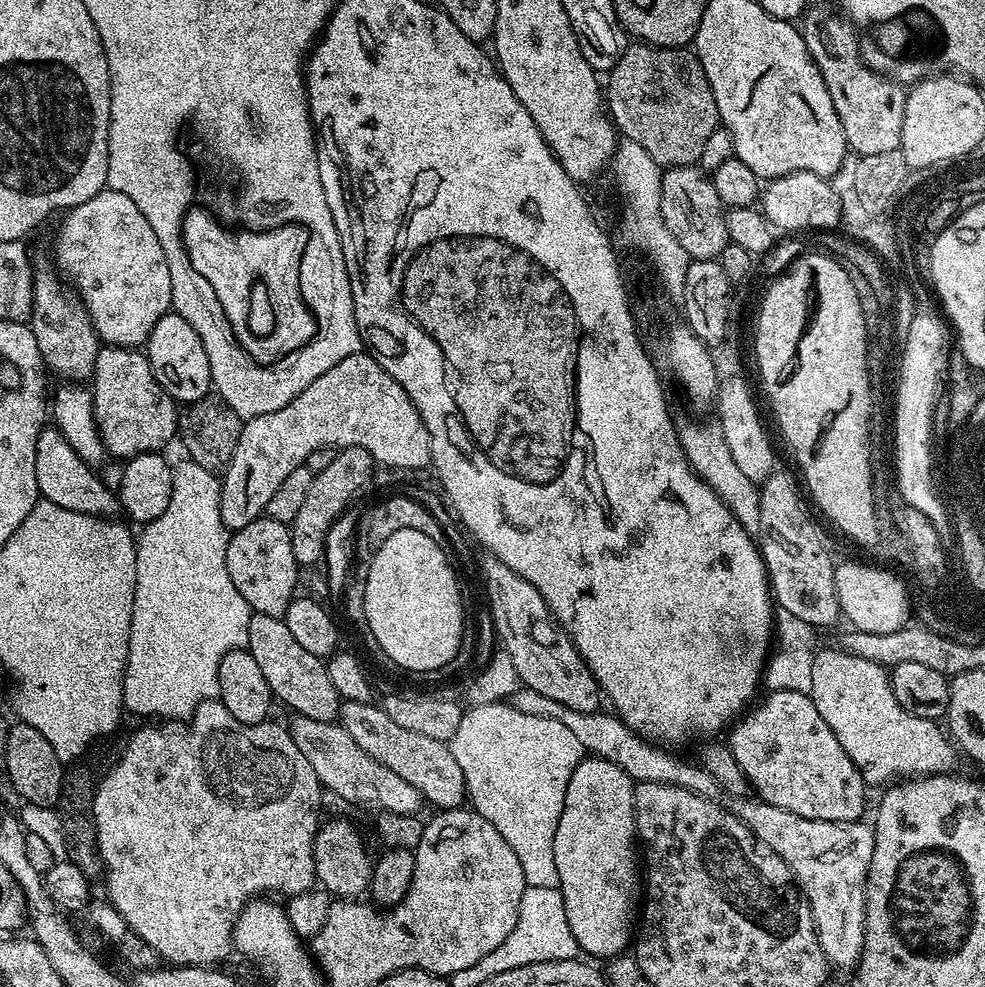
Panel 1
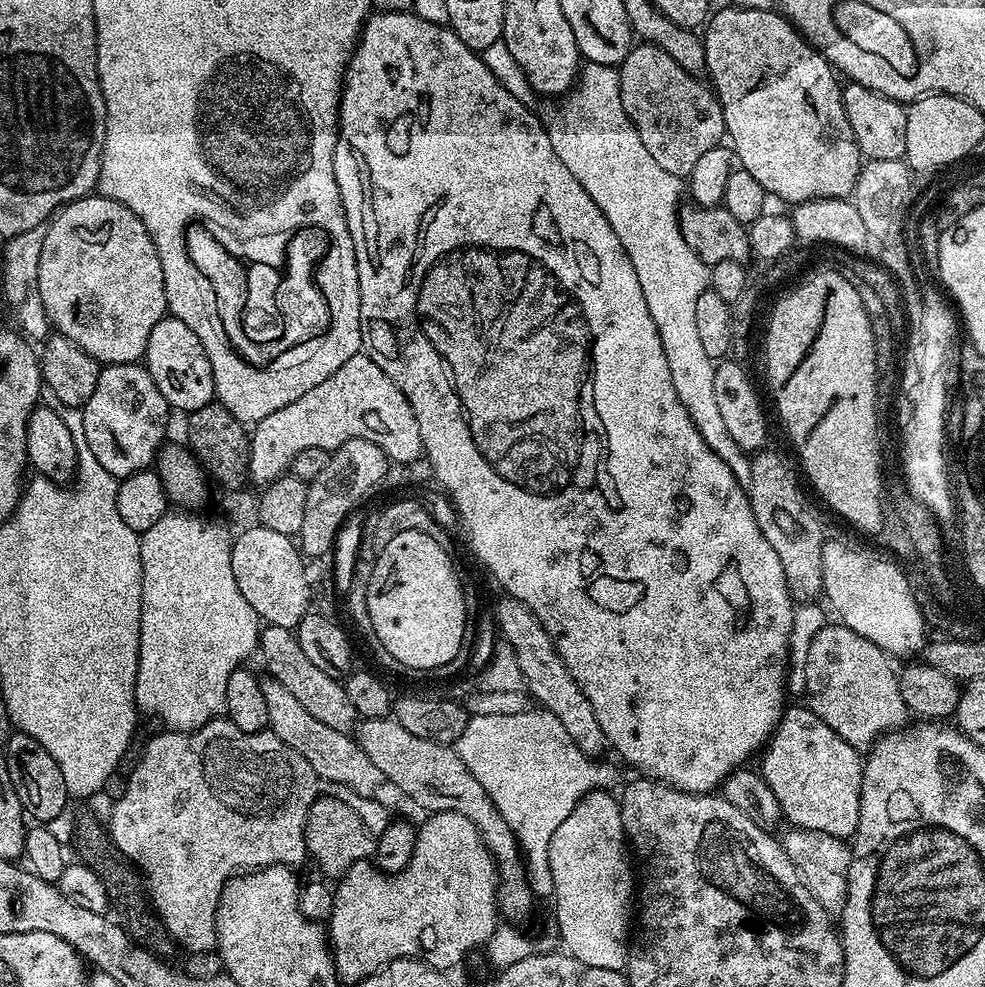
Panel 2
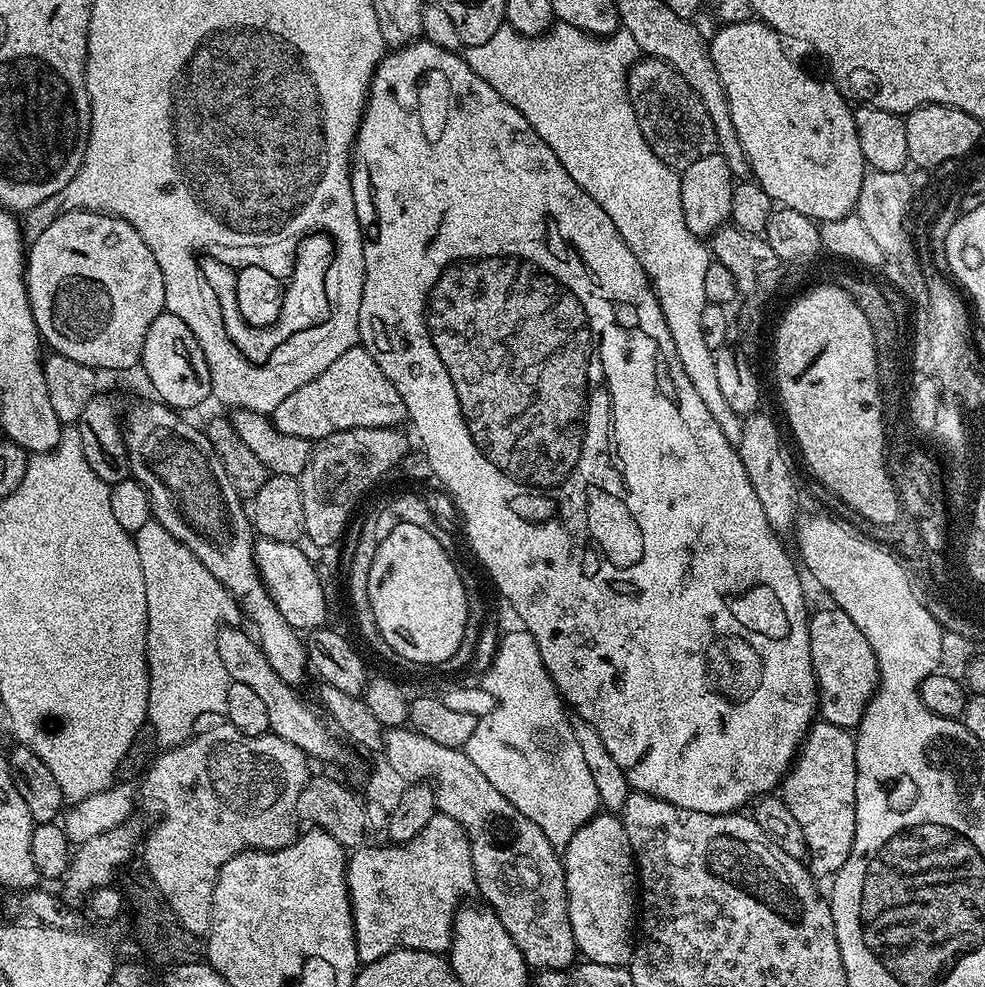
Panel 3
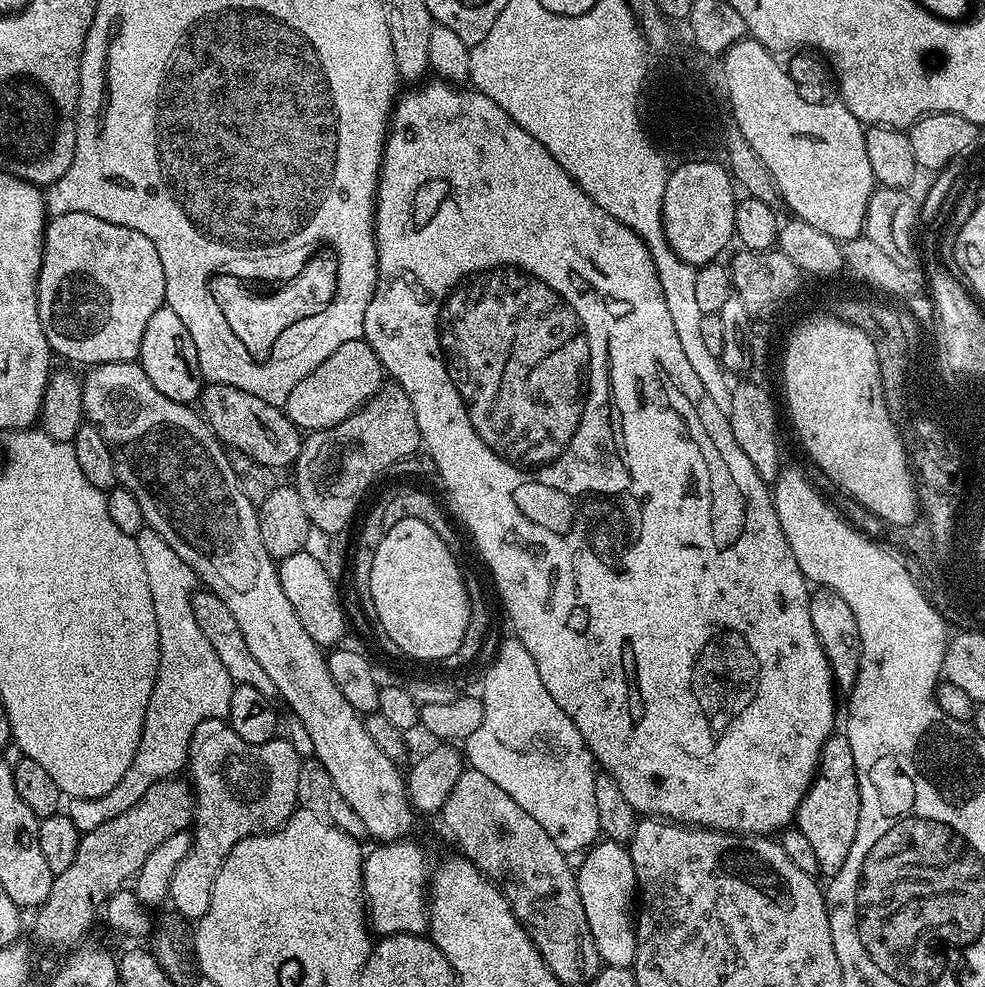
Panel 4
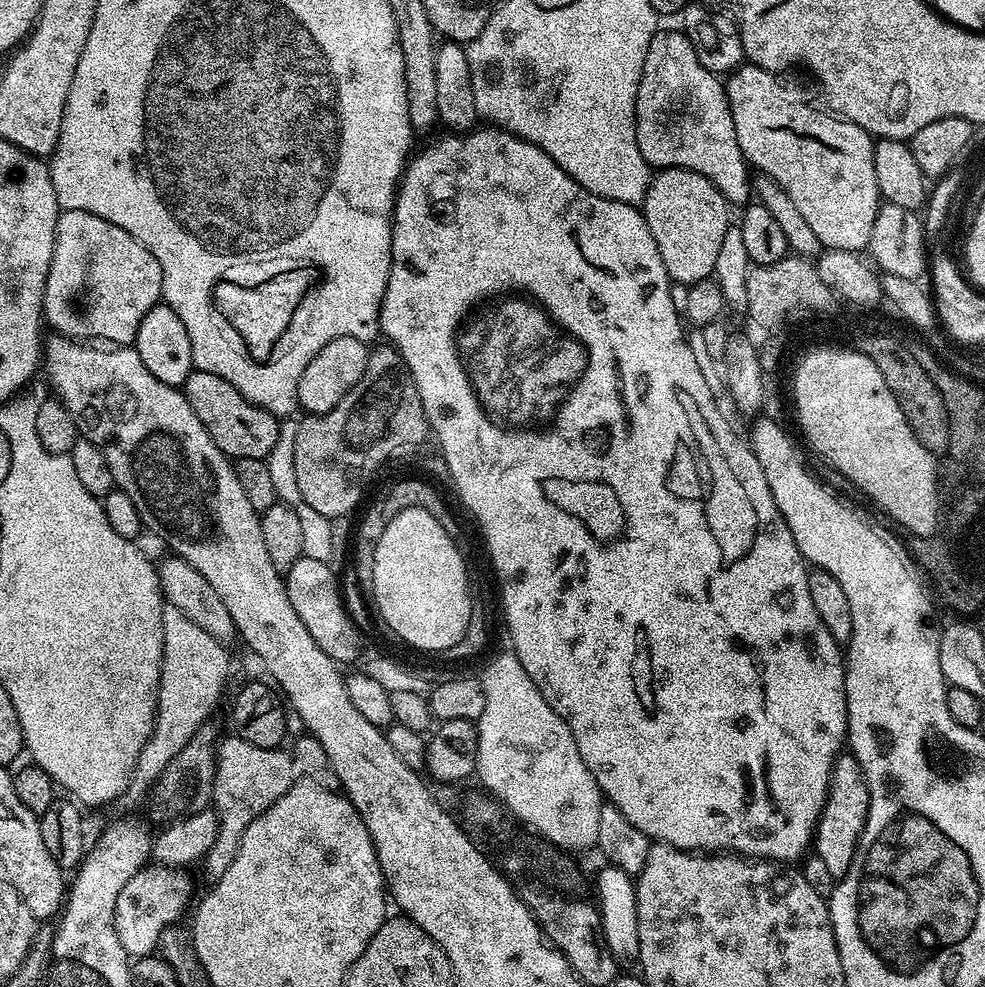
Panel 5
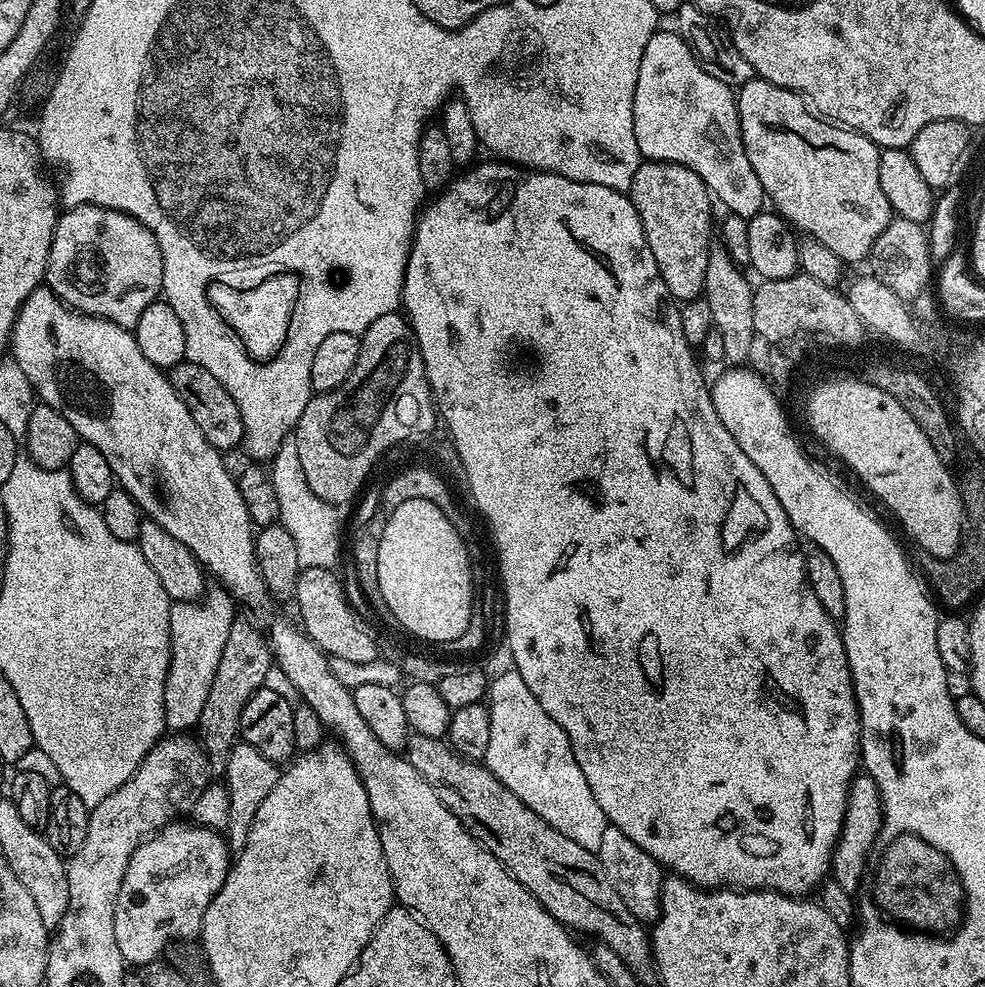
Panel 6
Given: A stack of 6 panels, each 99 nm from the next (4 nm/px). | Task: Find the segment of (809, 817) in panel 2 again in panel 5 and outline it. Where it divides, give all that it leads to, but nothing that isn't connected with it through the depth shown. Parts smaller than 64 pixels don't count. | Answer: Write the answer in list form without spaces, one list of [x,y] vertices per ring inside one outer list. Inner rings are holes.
[[[851,754],[837,755],[828,774],[826,802],[820,809],[820,820],[814,829],[814,852],[818,858],[822,858],[823,864],[827,865],[835,878],[844,876],[846,870],[850,870],[850,862],[854,862],[856,847],[868,821],[869,810],[870,790],[866,786],[866,778],[858,758]]]

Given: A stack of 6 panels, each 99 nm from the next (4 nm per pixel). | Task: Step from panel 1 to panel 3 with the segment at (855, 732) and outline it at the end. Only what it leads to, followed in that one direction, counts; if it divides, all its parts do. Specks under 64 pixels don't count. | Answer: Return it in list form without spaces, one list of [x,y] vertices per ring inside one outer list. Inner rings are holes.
[[[835,606],[820,608],[811,613],[808,621],[810,658],[814,677],[814,692],[818,697],[818,712],[823,723],[839,728],[855,729],[870,698],[880,685],[878,662],[866,634],[854,626],[850,614]]]

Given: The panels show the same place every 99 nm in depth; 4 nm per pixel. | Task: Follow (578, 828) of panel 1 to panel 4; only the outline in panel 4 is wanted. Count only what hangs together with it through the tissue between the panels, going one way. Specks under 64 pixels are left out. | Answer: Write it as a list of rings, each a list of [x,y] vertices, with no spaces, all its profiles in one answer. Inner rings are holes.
[[[607,838],[587,849],[582,859],[580,868],[578,864],[575,869],[576,885],[590,934],[594,934],[594,946],[598,946],[598,954],[607,967],[632,968],[636,962],[634,905],[638,900],[634,862],[623,843]]]

